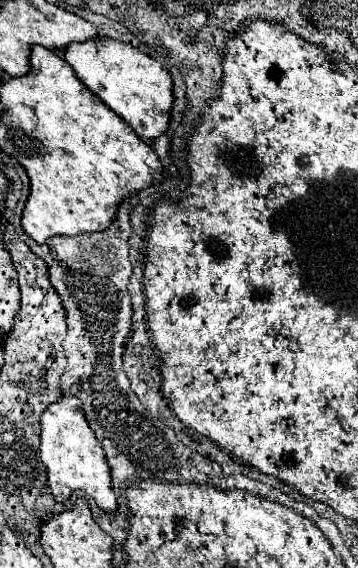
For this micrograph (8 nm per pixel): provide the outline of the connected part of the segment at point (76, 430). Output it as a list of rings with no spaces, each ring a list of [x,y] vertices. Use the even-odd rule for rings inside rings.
[[[64,396],[58,402],[50,404],[42,414],[42,444],[40,458],[48,468],[48,486],[54,494],[56,502],[66,502],[74,490],[84,490],[88,496],[96,500],[96,504],[106,512],[116,512],[118,502],[112,492],[112,476],[110,464],[102,450],[102,444],[94,436],[90,428],[80,398]]]

